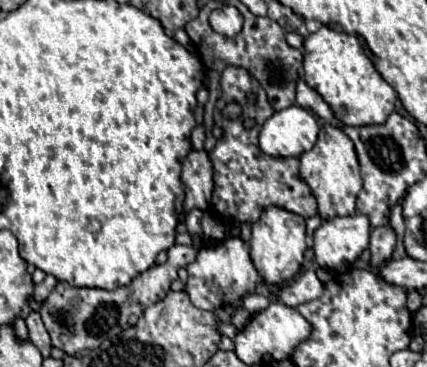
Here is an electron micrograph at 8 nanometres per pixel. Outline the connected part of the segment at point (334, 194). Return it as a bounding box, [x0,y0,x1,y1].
[299,122,363,220]

